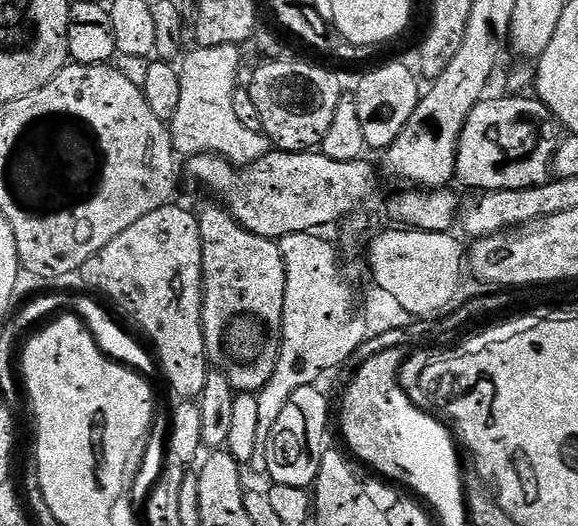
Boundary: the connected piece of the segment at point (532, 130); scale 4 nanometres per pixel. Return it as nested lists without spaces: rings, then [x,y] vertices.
[[[537,96],[498,97],[495,101],[483,99],[472,107],[464,123],[464,131],[458,140],[458,158],[454,171],[457,180],[463,181],[470,189],[495,193],[496,191],[520,191],[533,185],[544,185],[552,173],[554,152],[559,147],[560,126],[554,120],[552,111]]]

